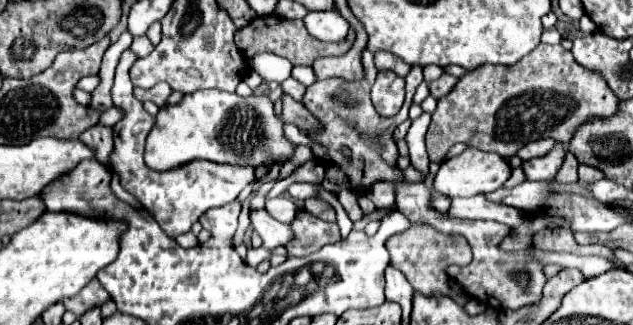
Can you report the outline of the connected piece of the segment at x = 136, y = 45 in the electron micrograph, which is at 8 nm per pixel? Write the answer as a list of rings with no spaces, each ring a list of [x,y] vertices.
[[[134,38],[134,42],[130,44],[130,52],[134,52],[136,56],[146,56],[150,50],[154,50],[154,46],[150,44],[150,40],[144,38]]]

